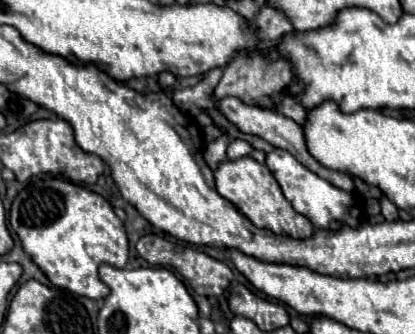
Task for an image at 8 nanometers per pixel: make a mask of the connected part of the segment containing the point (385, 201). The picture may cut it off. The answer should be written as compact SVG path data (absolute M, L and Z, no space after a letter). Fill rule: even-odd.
M382 197L380 205L382 205L382 215L384 215L386 221L396 221L398 219L398 207L388 197Z

